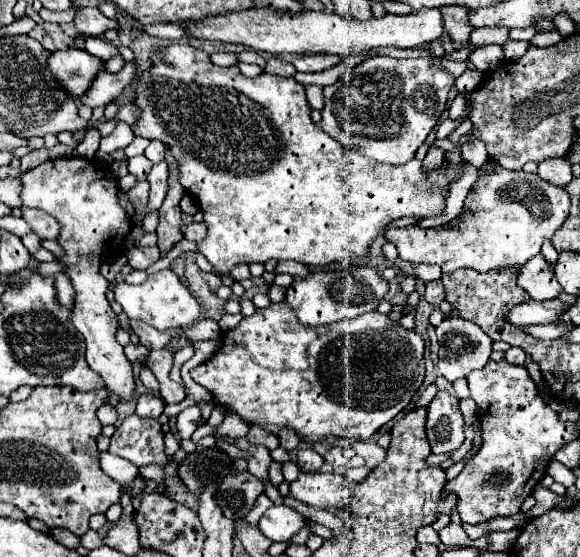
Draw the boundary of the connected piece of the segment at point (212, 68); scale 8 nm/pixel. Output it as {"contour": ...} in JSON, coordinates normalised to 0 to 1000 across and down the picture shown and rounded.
{"contour":[[[295,79],[260,97],[260,118],[236,140],[236,151],[233,151],[233,190],[243,197],[243,205],[236,219],[226,226],[229,241],[253,248],[253,251],[278,251],[295,266],[302,287],[309,291],[309,330],[319,338],[319,345],[326,345],[340,359],[347,381],[353,384],[360,424],[340,442],[343,442],[343,452],[367,474],[374,492],[395,492],[395,485],[416,470],[436,474],[436,470],[460,470],[467,463],[512,467],[529,478],[560,478],[560,474],[595,467],[595,463],[612,463],[612,460],[629,463],[636,438],[647,431],[647,424],[660,420],[664,402],[671,402],[674,395],[695,391],[695,388],[736,391],[736,388],[760,384],[767,370],[767,355],[771,355],[771,334],[778,323],[784,323],[795,312],[795,302],[802,294],[795,291],[791,298],[771,298],[771,302],[757,298],[743,312],[729,312],[726,287],[719,284],[712,284],[709,291],[695,298],[660,294],[650,287],[629,287],[629,280],[616,273],[602,273],[602,266],[595,266],[591,259],[581,259],[581,251],[574,251],[564,237],[557,237],[536,215],[536,190],[526,176],[526,154],[519,154],[509,140],[484,140],[484,136],[467,136],[457,129],[447,133],[443,140],[426,140],[412,129],[409,118],[398,118],[398,122],[371,118],[357,93],[322,83],[322,79]]]}

